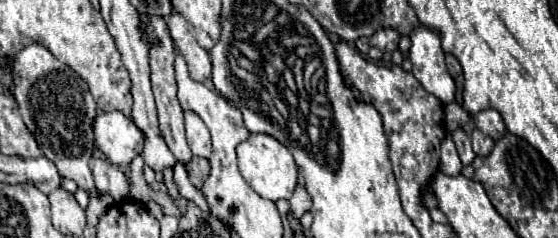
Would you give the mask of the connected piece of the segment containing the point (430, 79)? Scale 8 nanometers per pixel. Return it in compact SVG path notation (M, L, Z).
M417 26L417 30L409 34L409 40L409 60L413 64L413 76L423 84L427 92L435 94L443 104L453 102L455 82L447 72L439 34L431 28Z

